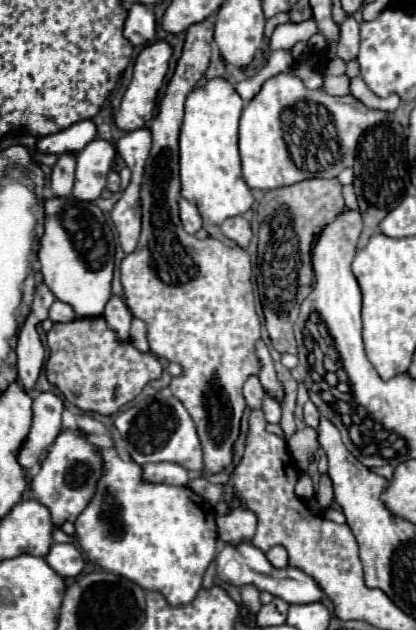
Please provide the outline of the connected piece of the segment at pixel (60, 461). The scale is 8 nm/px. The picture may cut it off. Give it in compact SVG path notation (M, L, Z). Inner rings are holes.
M63 432L57 436L55 444L49 450L45 462L41 462L39 472L31 478L31 490L41 504L45 504L51 512L51 522L55 526L63 526L63 522L75 522L75 518L83 512L89 500L95 494L97 478L101 476L101 456L97 446L87 438L77 436L73 432Z

